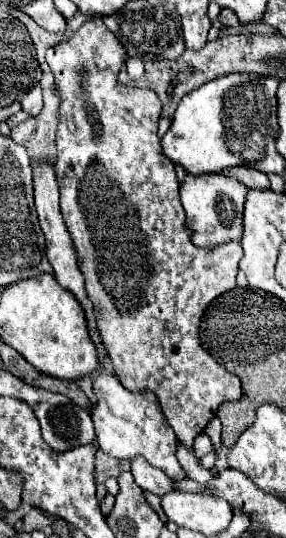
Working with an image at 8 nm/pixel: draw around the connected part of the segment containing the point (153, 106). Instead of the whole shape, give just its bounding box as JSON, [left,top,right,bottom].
[47,16,243,450]

